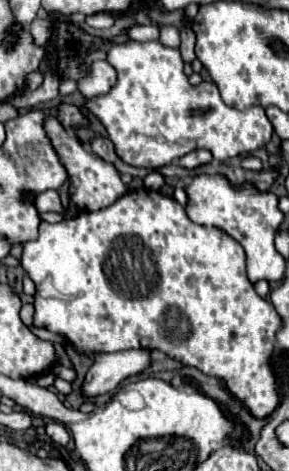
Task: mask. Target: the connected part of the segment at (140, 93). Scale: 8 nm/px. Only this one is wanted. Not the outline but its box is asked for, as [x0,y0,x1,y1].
[83,40,273,168]

